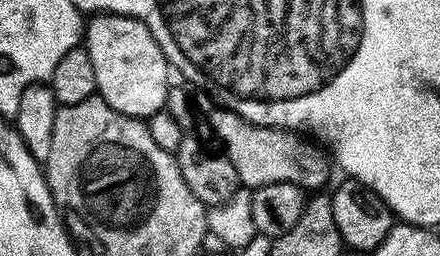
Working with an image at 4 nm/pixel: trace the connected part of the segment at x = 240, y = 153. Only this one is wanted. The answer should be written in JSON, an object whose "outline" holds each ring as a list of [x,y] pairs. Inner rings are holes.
{"outline":[[[213,108],[217,109],[209,113],[209,129],[217,136],[218,143],[222,145],[218,146],[231,167],[235,167],[235,175],[239,175],[242,186],[255,190],[267,183],[295,183],[306,191],[324,190],[321,188],[329,181],[331,157],[320,144],[291,129],[256,125],[254,121],[240,117],[234,109]]]}

